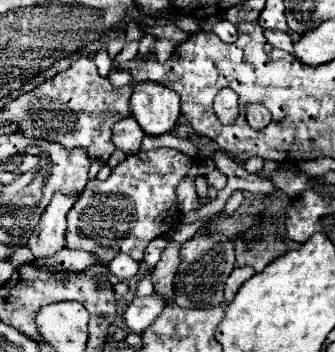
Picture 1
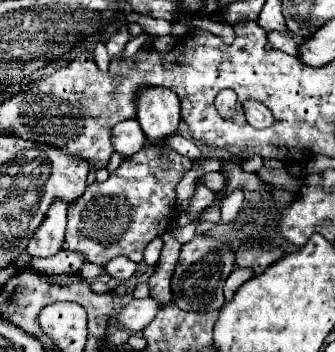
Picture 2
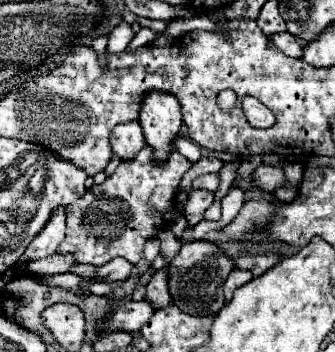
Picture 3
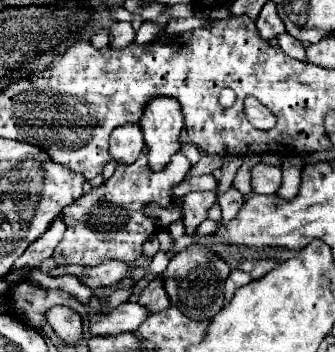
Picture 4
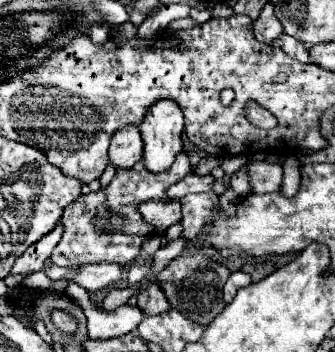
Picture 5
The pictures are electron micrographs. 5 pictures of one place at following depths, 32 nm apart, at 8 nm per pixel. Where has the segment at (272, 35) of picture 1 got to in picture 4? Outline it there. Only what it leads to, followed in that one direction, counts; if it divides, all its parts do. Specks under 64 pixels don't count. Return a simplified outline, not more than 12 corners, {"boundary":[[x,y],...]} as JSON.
{"boundary":[[288,32],[278,36],[278,46],[290,58],[306,62],[306,48]]}

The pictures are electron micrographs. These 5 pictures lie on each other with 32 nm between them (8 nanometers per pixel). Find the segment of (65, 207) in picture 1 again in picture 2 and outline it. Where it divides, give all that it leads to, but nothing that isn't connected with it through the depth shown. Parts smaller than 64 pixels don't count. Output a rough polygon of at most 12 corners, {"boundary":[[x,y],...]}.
{"boundary":[[56,200],[32,236],[34,258],[56,254],[64,244],[68,202]]}

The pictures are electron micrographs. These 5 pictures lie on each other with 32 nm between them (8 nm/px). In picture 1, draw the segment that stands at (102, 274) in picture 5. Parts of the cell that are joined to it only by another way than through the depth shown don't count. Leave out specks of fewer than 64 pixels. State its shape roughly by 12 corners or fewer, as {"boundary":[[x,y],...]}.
{"boundary":[[118,254],[108,270],[118,280],[136,276],[140,264]]}

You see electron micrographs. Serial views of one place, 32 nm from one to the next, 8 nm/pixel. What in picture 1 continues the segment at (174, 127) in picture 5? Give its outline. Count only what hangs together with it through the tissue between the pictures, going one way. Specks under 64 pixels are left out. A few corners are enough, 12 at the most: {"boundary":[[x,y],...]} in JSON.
{"boundary":[[136,84],[132,116],[148,136],[172,132],[180,116],[176,92]]}

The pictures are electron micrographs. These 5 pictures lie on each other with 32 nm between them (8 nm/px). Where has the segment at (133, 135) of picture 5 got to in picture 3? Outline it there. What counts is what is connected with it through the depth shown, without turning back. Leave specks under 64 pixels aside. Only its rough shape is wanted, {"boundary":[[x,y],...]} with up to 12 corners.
{"boundary":[[138,122],[112,130],[110,148],[120,160],[134,160],[146,146]]}

